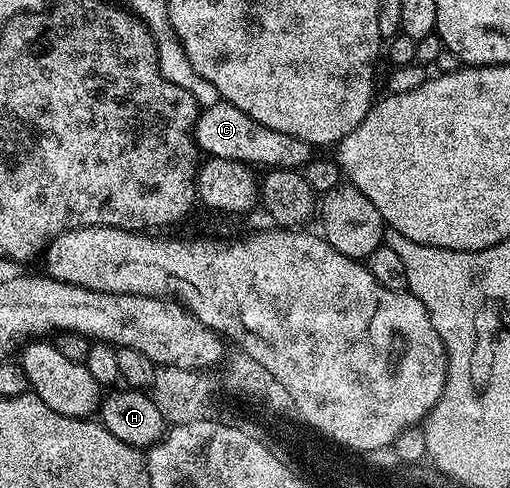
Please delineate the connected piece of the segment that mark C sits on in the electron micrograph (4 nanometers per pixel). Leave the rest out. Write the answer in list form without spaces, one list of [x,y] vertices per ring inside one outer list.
[[[223,100],[213,106],[203,107],[197,113],[194,137],[197,151],[207,157],[245,162],[253,168],[264,166],[268,170],[303,171],[314,158],[314,148],[306,140],[298,140],[298,136],[277,132],[274,128],[266,128],[266,124],[258,124],[258,120],[246,116],[242,108],[234,108],[234,104]]]

